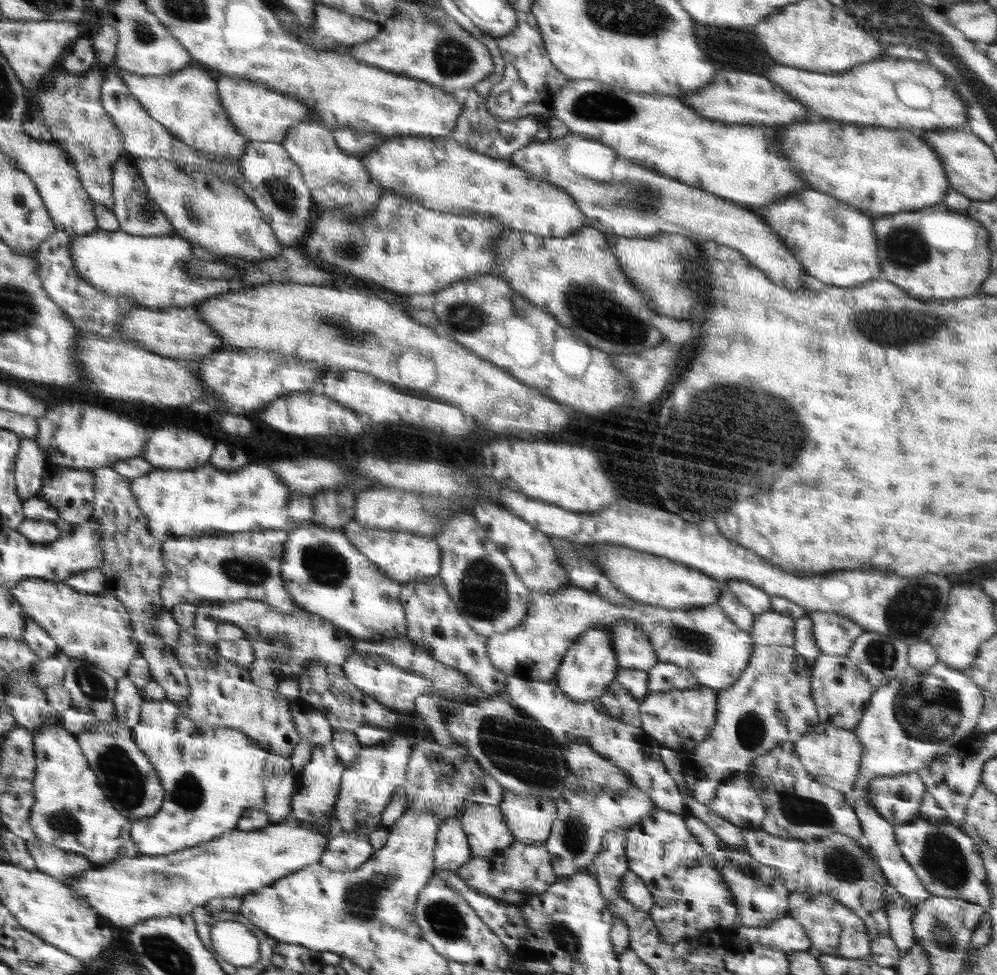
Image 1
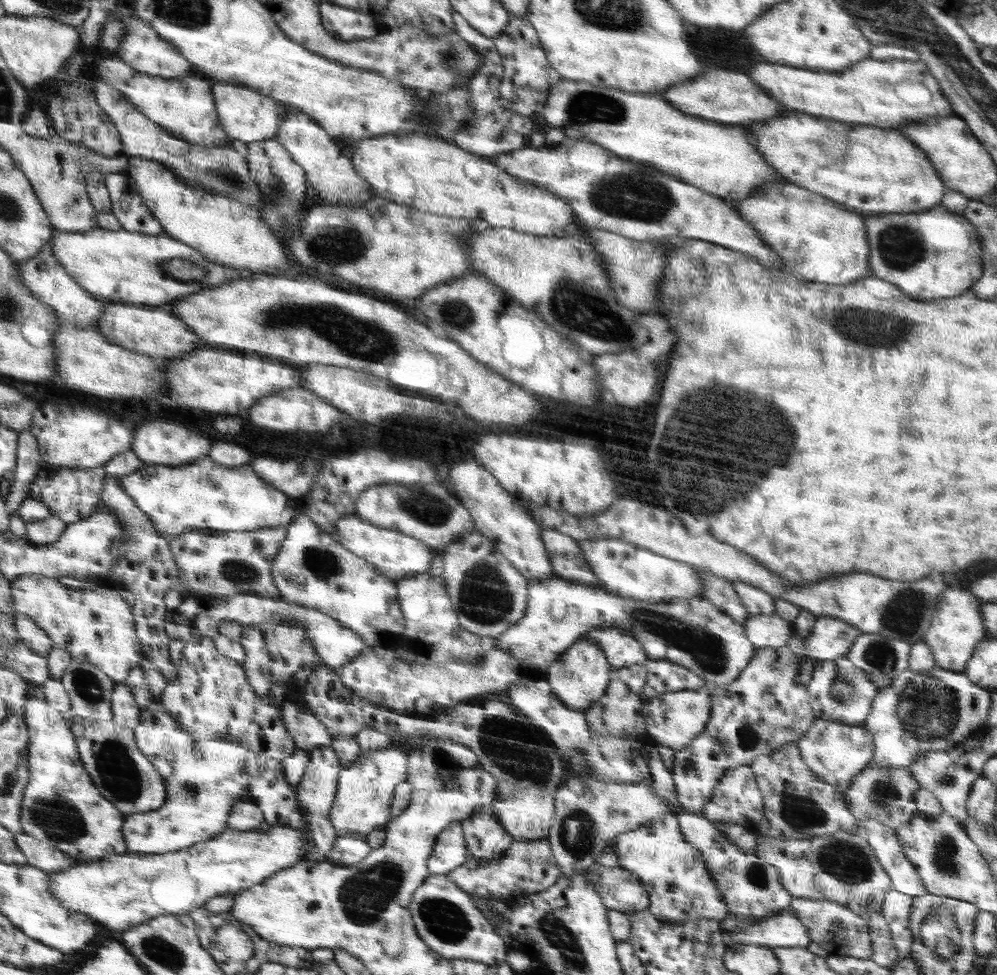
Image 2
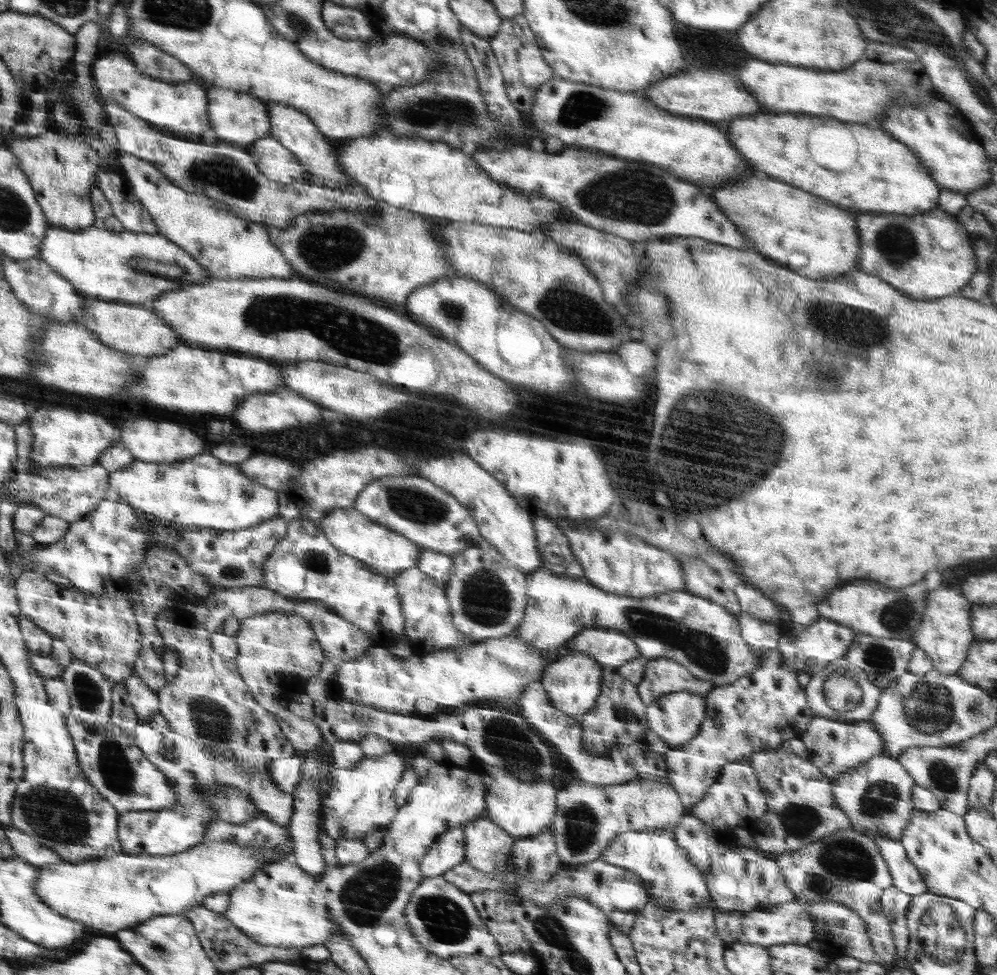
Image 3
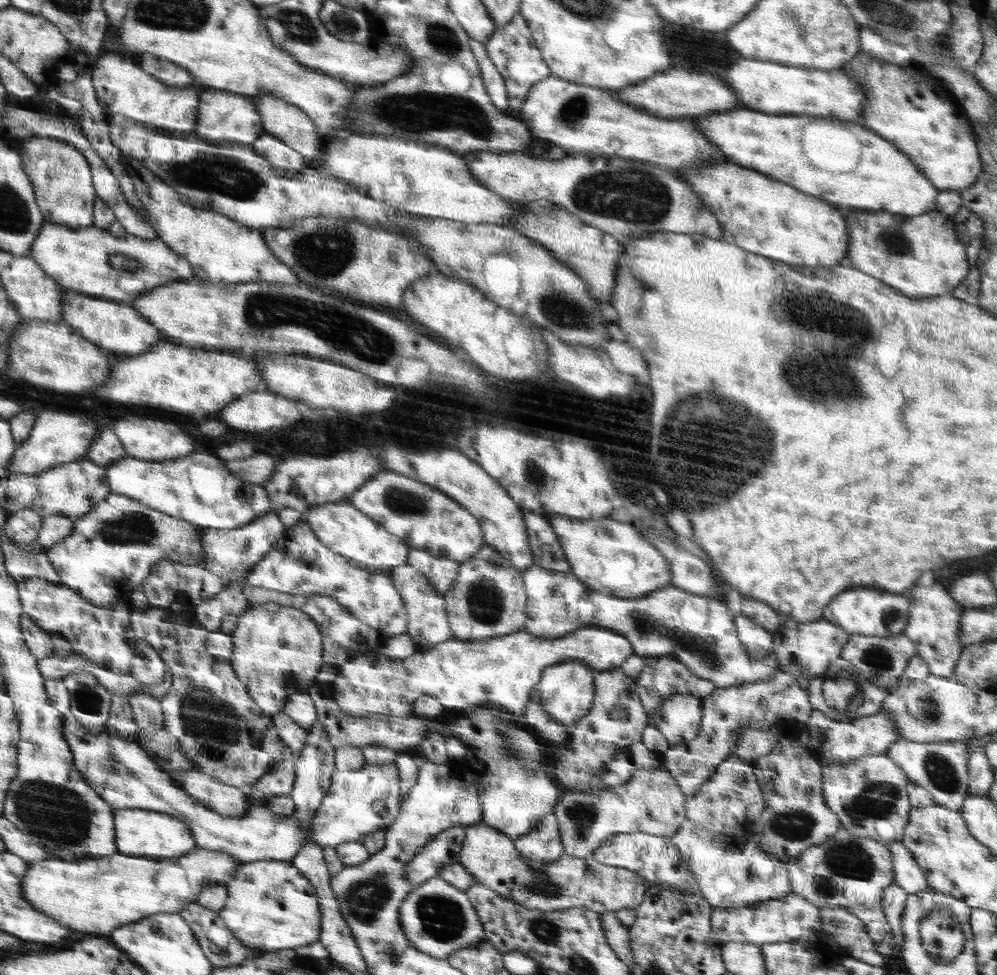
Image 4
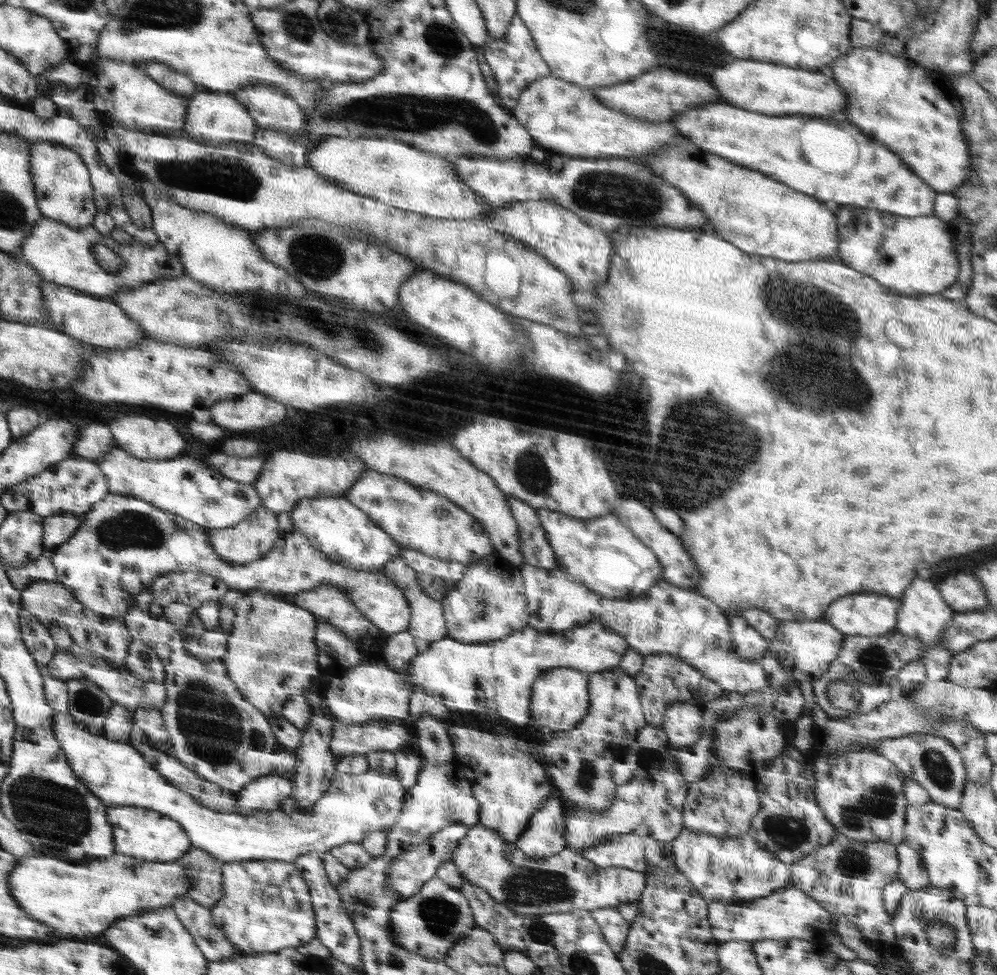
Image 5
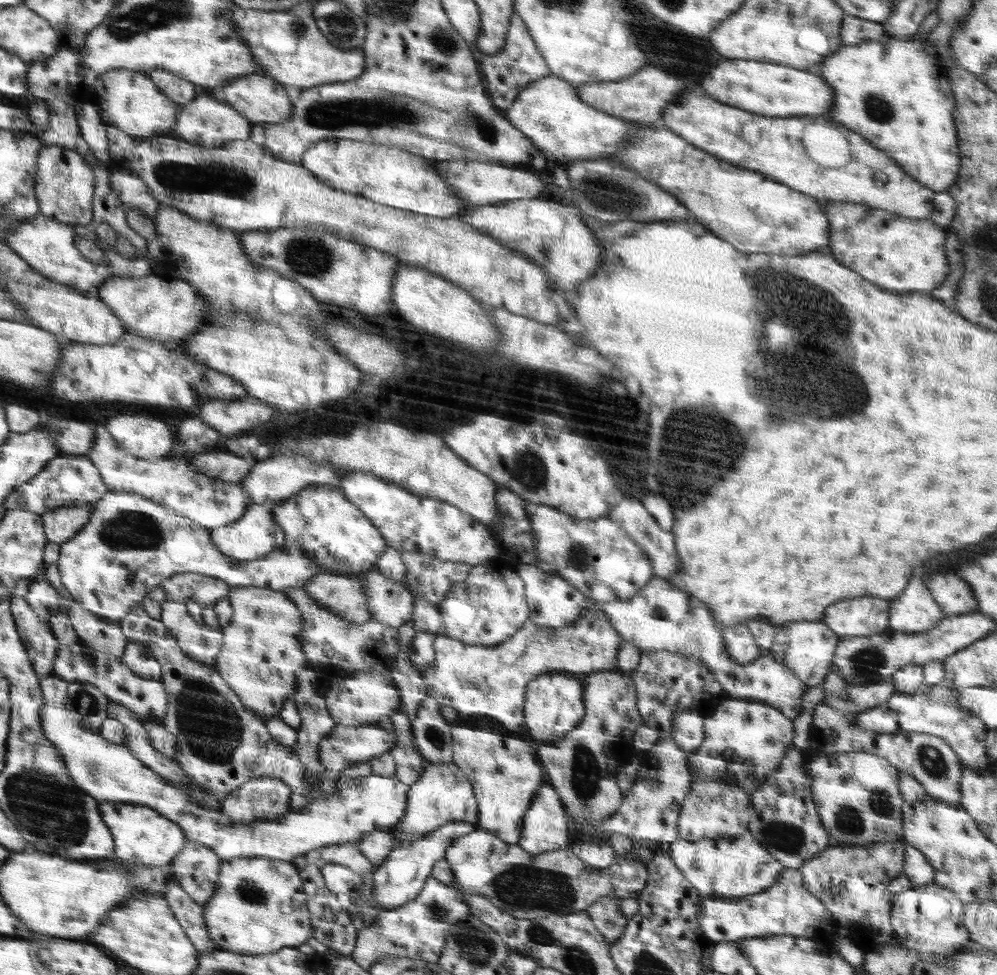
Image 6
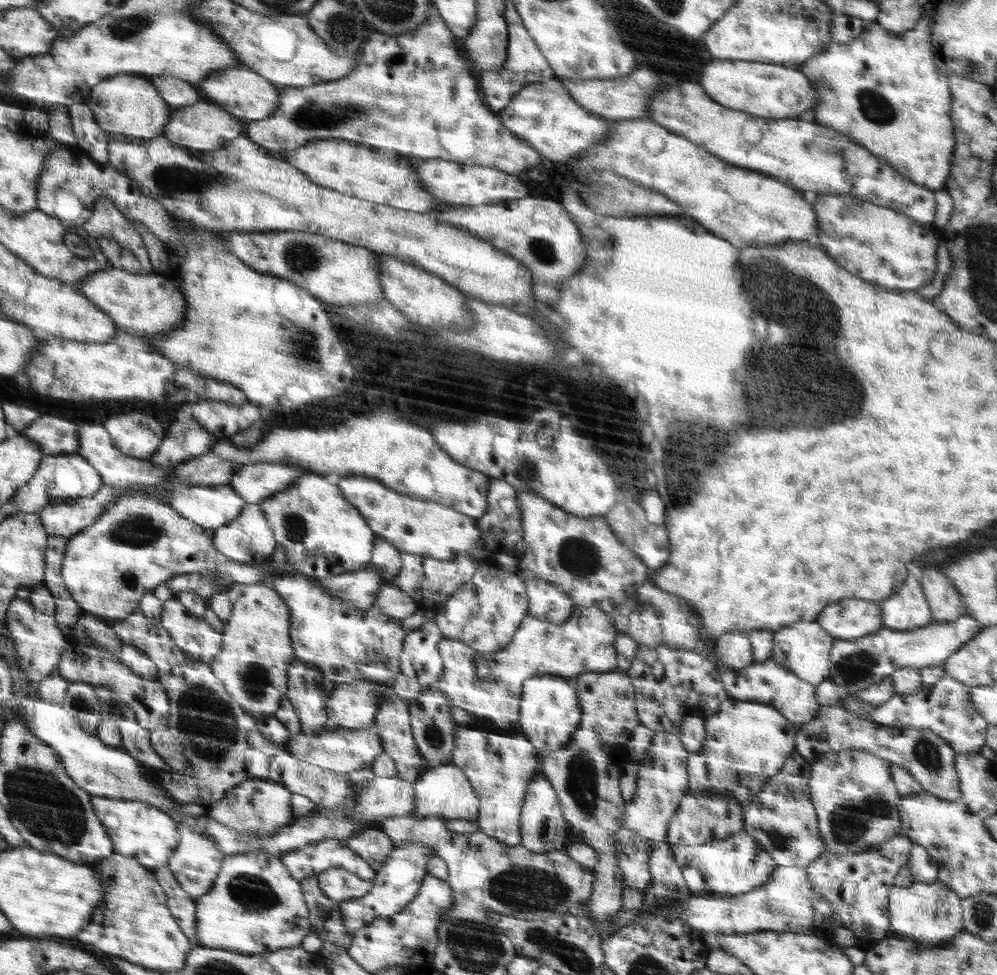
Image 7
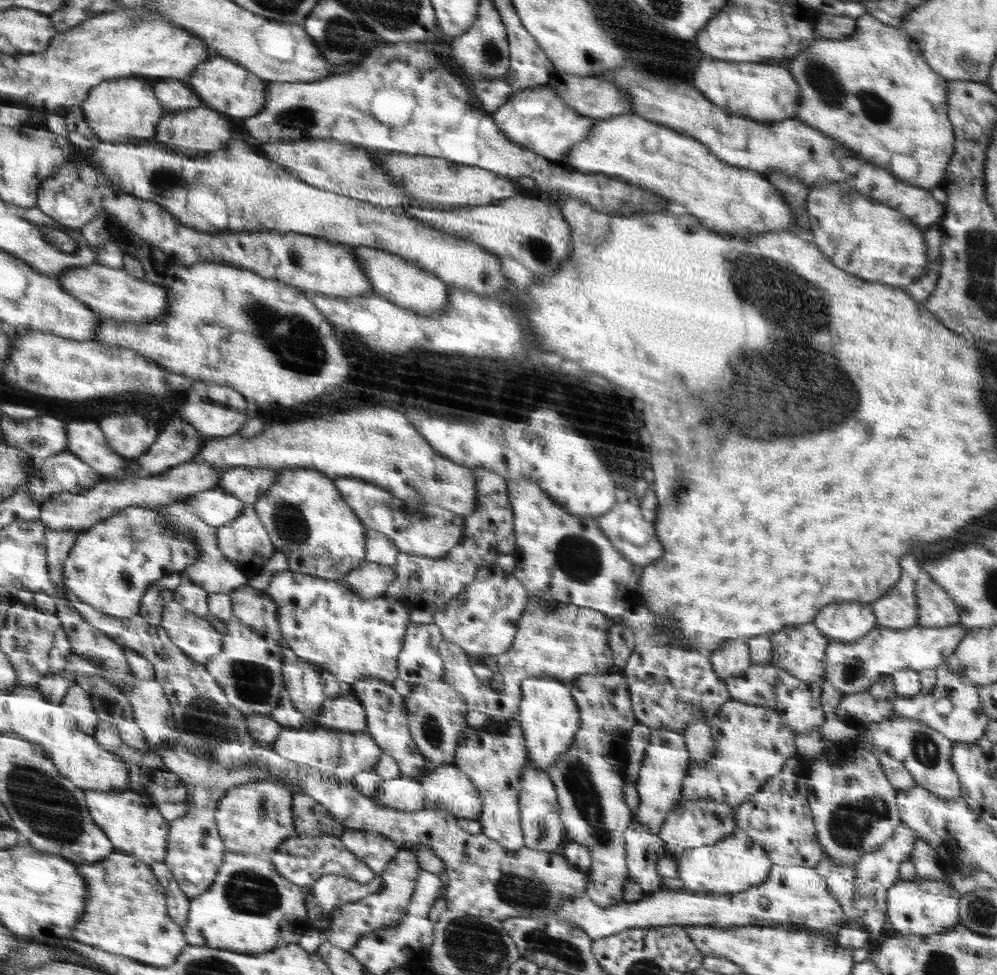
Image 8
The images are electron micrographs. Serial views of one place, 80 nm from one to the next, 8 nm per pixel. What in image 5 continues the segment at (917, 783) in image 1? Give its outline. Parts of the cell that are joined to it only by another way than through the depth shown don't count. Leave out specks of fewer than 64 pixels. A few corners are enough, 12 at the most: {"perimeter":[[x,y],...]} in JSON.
{"perimeter":[[874,750],[813,755],[816,803],[860,842],[903,842],[906,780]]}

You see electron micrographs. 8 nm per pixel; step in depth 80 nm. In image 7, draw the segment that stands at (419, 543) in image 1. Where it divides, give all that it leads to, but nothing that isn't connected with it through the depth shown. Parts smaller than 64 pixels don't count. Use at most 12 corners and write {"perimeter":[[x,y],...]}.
{"perimeter":[[322,475],[260,504],[312,579],[370,565],[375,531]]}

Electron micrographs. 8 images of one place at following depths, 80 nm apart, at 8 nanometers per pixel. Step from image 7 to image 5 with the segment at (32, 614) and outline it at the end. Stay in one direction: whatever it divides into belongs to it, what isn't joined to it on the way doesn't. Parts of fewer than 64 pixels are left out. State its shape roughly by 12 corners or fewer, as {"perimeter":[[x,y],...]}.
{"perimeter":[[20,609],[23,641],[39,670],[57,651],[38,618]]}

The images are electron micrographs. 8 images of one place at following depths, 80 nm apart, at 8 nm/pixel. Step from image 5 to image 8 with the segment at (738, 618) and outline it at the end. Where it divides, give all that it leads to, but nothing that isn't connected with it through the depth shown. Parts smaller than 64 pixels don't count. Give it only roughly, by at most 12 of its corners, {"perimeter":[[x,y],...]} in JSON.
{"perimeter":[[746,638],[707,655],[722,681],[752,666]]}

